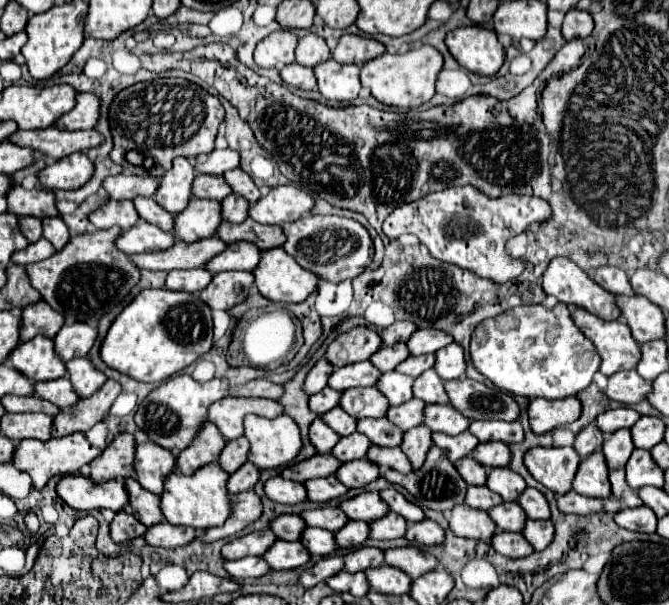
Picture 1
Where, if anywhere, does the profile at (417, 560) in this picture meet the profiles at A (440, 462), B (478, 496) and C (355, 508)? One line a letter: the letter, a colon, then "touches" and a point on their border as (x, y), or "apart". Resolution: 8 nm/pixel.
A: apart
B: apart
C: apart

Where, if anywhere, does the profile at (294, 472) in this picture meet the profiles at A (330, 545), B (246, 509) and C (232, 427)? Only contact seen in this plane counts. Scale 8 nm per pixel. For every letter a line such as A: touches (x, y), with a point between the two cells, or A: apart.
A: apart
B: apart
C: apart

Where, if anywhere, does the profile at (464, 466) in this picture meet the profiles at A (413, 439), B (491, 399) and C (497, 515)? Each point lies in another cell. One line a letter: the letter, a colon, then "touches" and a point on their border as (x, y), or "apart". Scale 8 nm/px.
A: apart
B: apart
C: apart

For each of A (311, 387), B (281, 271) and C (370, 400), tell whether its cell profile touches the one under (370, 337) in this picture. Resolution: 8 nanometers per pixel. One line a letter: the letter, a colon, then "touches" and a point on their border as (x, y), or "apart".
A: touches (330, 362)
B: apart
C: apart

